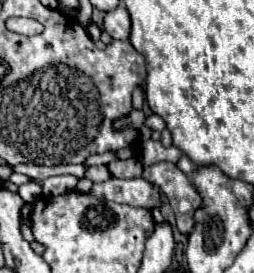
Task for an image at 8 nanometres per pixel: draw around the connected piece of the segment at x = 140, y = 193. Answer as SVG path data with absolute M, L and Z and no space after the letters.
M109 178L107 182L93 184L89 194L93 194L95 198L109 198L119 204L139 206L139 208L147 208L147 210L161 206L159 192L155 190L153 184L149 184L143 178L131 178L131 180Z

